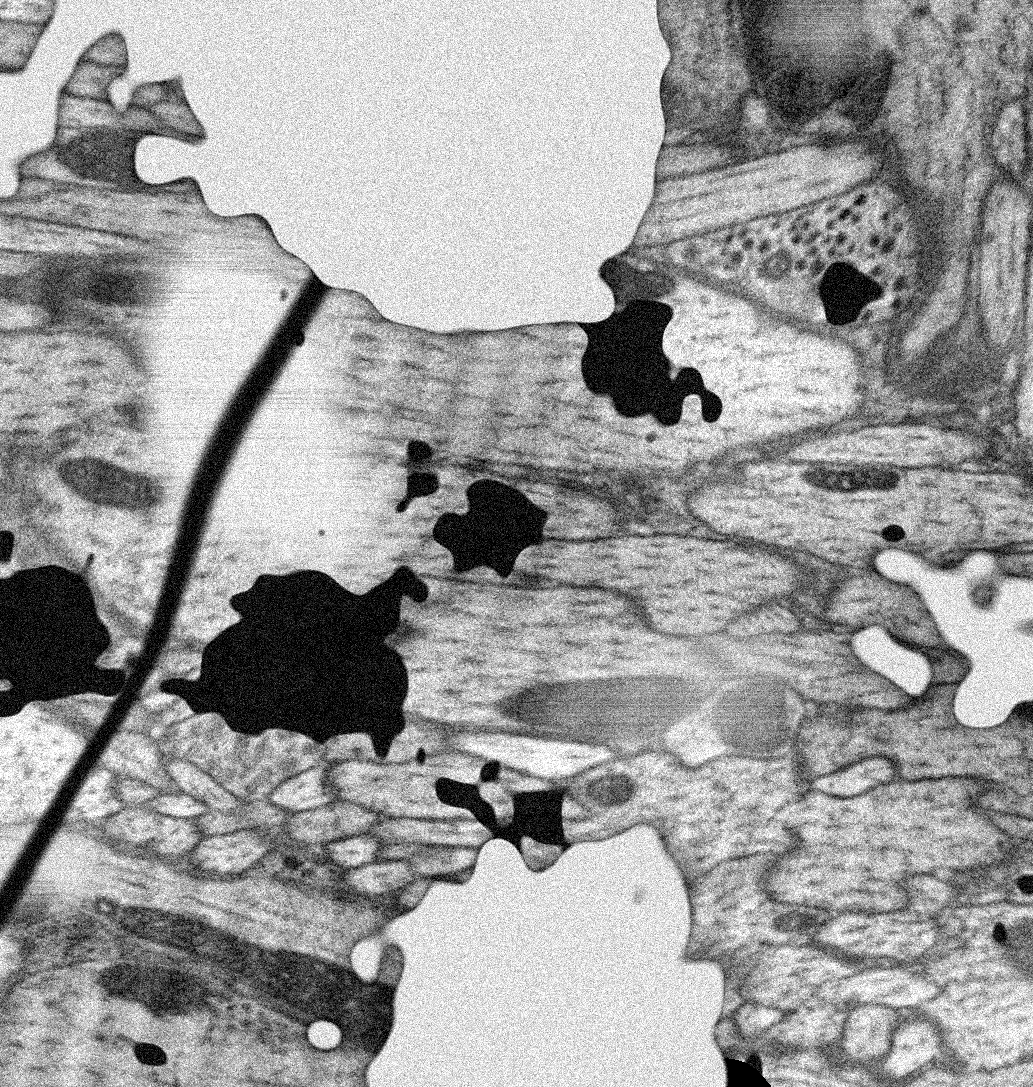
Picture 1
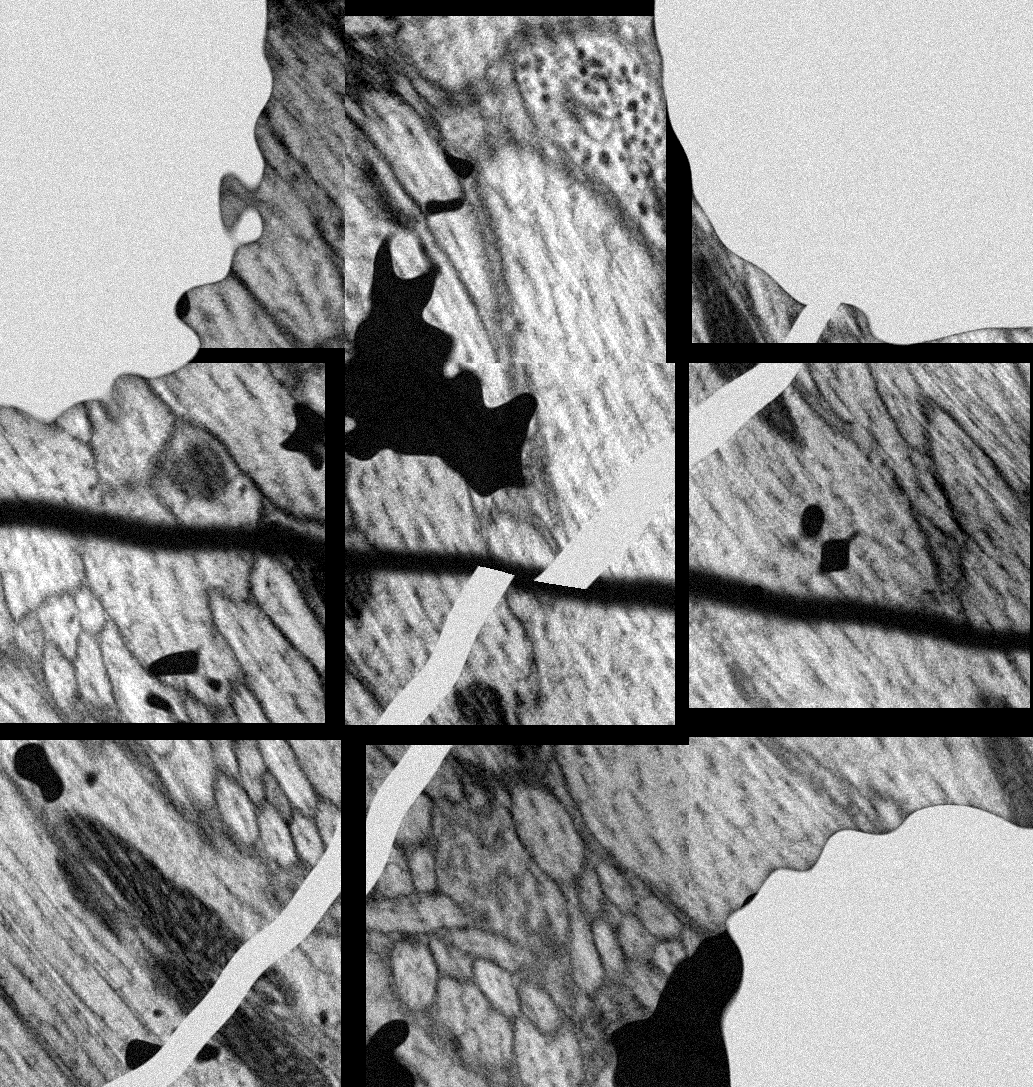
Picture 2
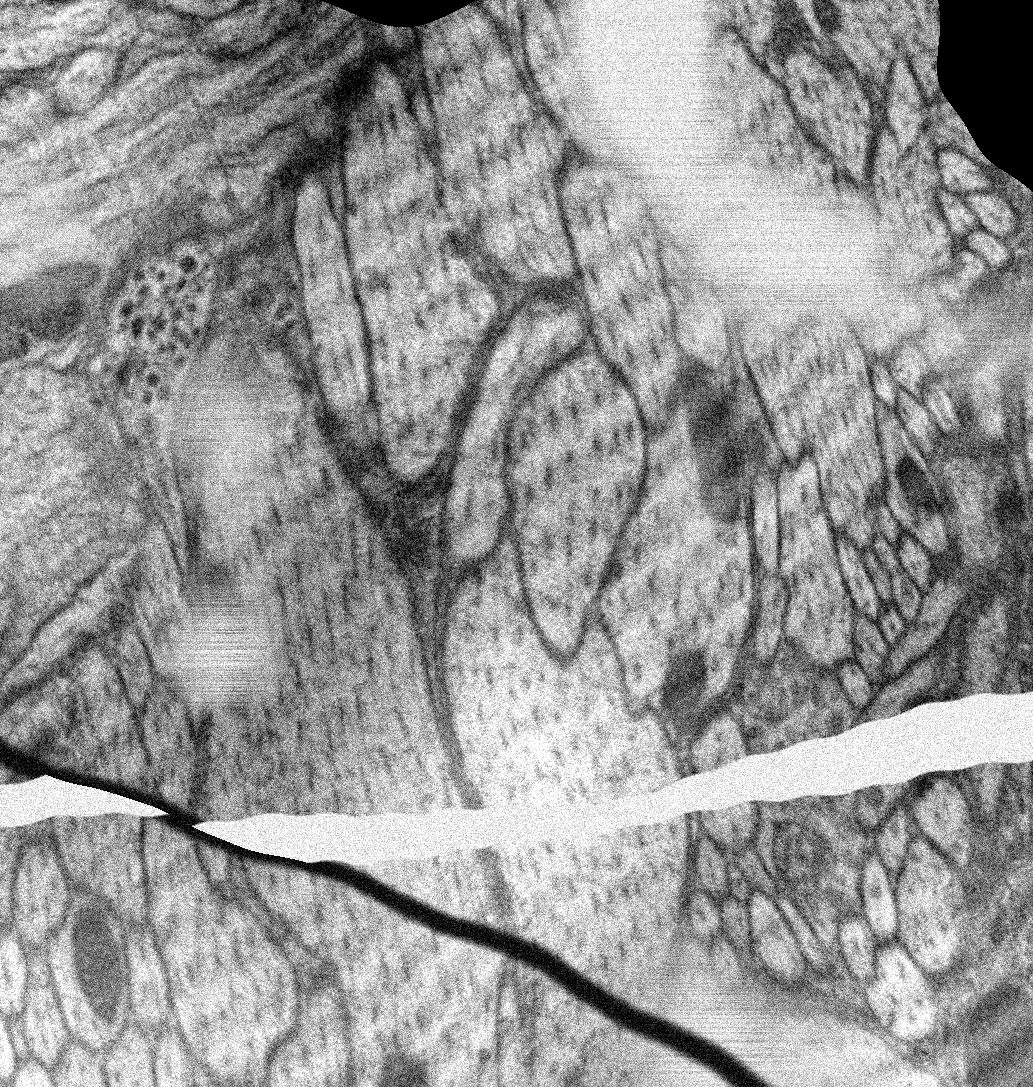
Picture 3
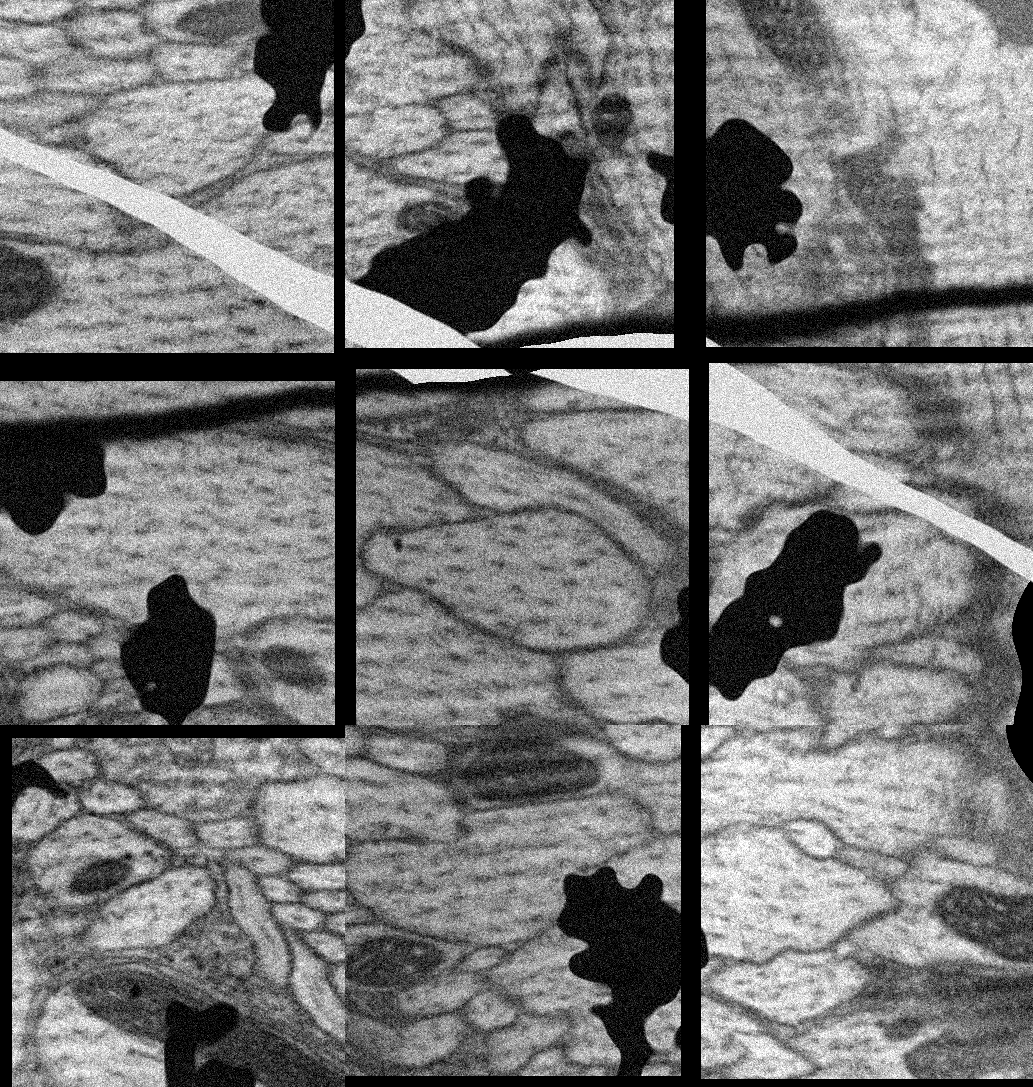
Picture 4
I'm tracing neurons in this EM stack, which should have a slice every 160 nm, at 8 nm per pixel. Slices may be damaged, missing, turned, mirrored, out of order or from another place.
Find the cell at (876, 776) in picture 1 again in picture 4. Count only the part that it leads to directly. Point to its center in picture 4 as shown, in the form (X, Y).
(815, 839)

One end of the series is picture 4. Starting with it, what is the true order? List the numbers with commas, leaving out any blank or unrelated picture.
4, 3, 2, 1

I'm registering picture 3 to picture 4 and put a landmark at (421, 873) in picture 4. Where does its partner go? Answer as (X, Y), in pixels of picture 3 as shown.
(849, 506)

